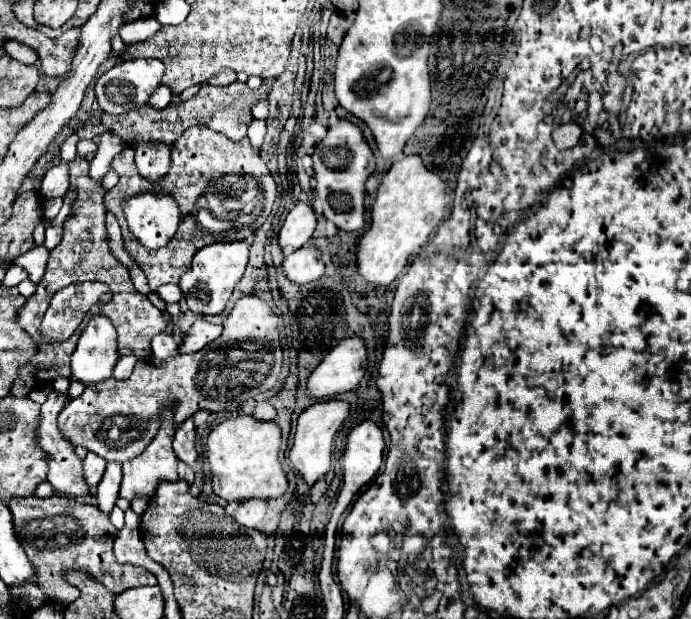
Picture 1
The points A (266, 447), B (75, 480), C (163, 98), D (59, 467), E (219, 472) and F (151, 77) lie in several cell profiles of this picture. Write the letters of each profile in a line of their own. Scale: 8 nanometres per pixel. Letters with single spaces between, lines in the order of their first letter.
A E
B D
C
F

